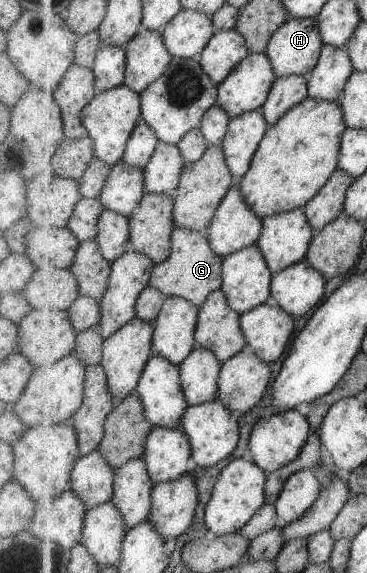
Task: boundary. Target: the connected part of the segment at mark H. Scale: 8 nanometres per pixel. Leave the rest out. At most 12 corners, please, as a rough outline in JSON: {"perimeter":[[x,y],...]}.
{"perimeter":[[292,17],[266,53],[278,77],[307,76],[324,45],[315,17]]}

